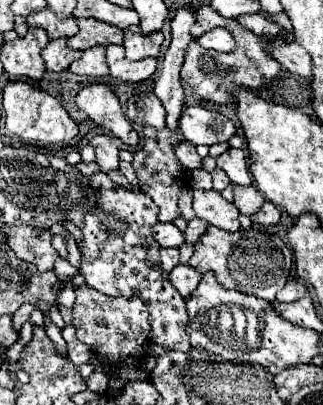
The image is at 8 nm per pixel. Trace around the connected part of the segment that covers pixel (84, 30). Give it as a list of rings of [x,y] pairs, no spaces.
[[[93,18],[77,20],[79,32],[69,38],[67,46],[71,50],[87,50],[93,46],[109,46],[109,44],[123,44],[123,30],[109,26],[105,22],[95,22]]]

